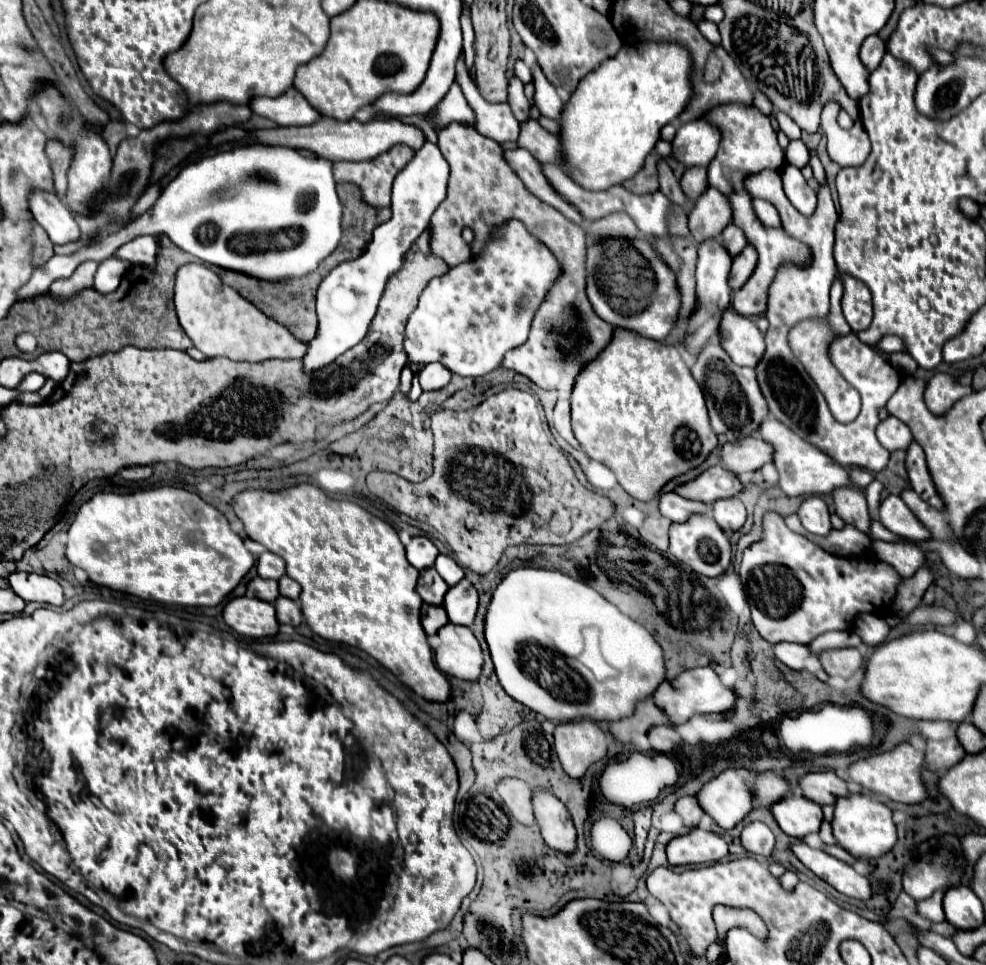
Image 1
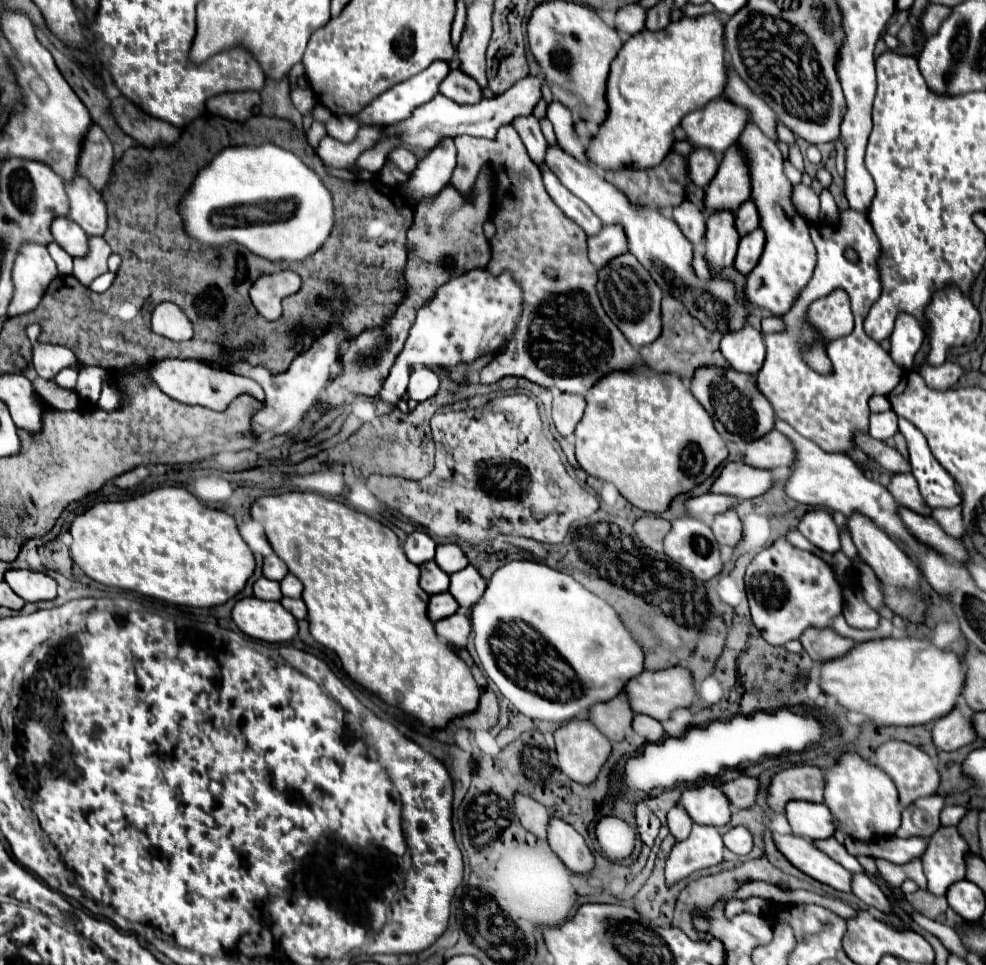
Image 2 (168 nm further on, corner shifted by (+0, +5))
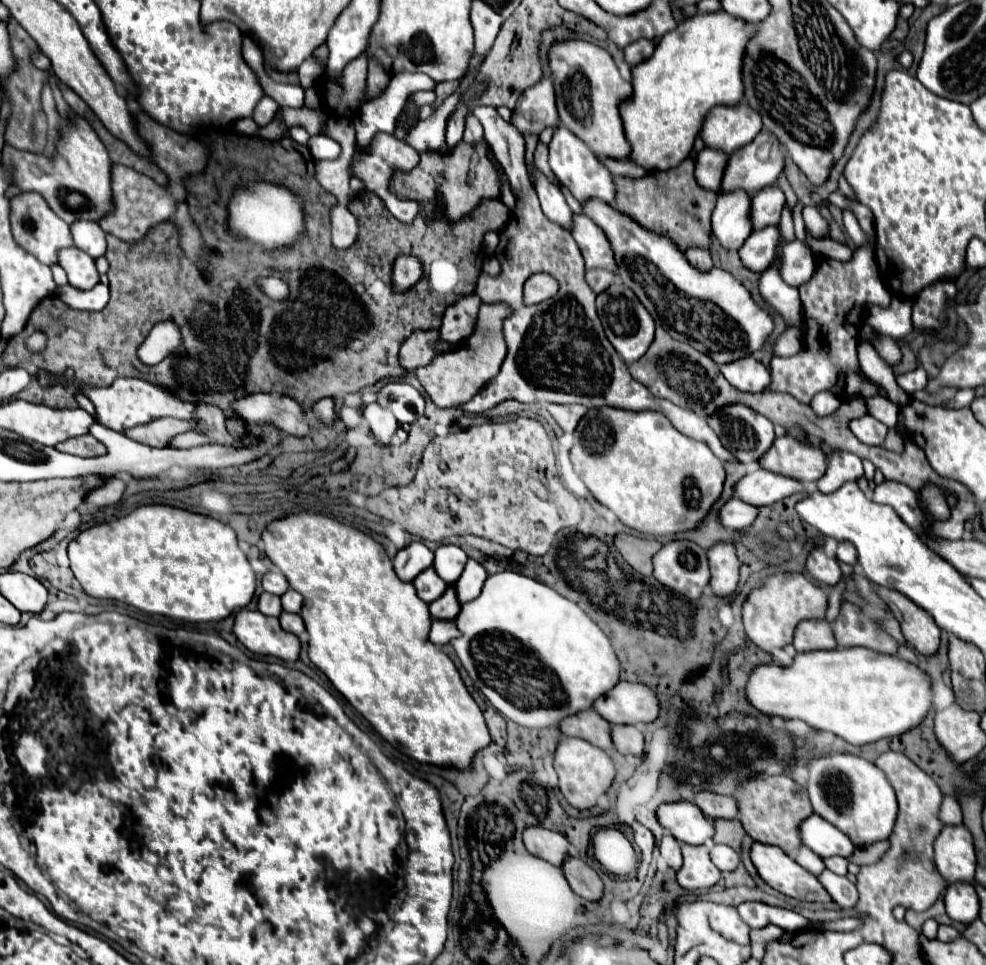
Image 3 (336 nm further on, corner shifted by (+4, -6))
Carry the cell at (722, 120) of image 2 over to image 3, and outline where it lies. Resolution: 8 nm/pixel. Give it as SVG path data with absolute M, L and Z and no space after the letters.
M746 102L736 106L716 106L708 114L700 136L708 148L724 150L732 154L734 150L752 142L762 130L760 112L748 108Z

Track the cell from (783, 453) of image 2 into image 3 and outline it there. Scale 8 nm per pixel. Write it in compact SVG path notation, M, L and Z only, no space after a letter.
M786 434L774 440L768 456L762 456L758 466L798 482L816 482L826 472L826 454L808 438L796 440Z

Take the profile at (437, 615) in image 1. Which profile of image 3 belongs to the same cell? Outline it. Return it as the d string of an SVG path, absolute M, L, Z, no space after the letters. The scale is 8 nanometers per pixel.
M454 584L448 586L446 592L430 604L430 614L432 618L438 618L438 620L454 620L458 612L460 612L460 602L456 600Z

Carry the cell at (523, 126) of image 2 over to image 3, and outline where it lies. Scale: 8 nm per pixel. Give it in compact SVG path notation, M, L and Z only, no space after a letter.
M534 168L534 176L536 176L536 194L540 198L540 204L542 204L542 212L546 214L548 220L556 222L558 226L566 228L568 232L572 230L572 210L568 208L566 200L564 200L564 194L552 186L546 176L542 172L538 172Z

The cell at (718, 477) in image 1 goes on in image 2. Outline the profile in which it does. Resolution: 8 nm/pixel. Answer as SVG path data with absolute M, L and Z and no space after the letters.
M742 461L726 463L710 487L710 493L732 495L738 499L752 499L768 491L772 485L770 471L754 469Z

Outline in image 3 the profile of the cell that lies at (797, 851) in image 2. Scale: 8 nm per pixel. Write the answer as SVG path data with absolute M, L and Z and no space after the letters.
M754 842L750 848L750 858L758 870L758 876L774 890L796 900L830 902L830 896L818 878L798 866L778 846L764 846Z

